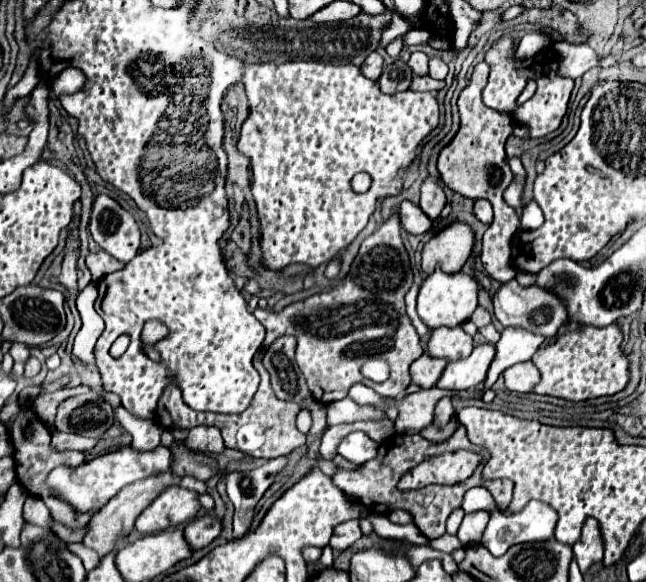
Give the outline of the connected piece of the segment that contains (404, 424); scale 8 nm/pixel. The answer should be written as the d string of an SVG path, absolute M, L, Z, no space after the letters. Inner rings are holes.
M430 388L430 390L418 390L416 394L408 394L402 398L384 398L384 400L398 410L396 432L416 434L432 424L434 404L442 396L452 396L452 394L454 392L442 392L440 388Z

